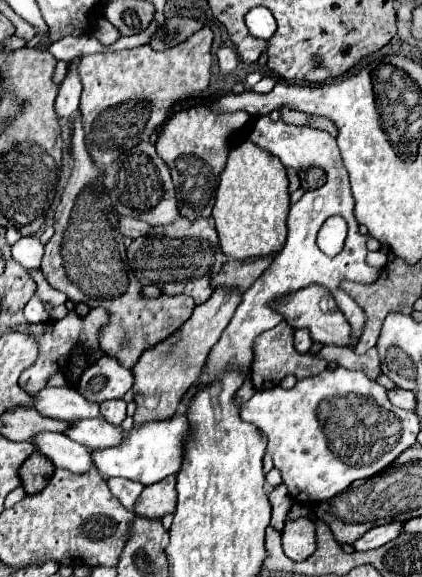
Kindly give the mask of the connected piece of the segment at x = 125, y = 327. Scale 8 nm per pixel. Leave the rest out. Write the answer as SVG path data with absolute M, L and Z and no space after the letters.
M81 113L75 115L73 119L73 133L71 133L71 159L73 159L73 169L71 177L65 185L65 191L61 195L61 203L57 207L57 217L55 217L55 233L53 237L45 243L45 253L41 259L41 273L45 275L47 283L65 293L71 301L83 301L91 309L93 307L103 307L109 311L109 321L101 327L99 331L99 345L101 349L115 357L123 367L133 367L141 353L159 341L167 339L173 331L177 331L193 313L195 301L187 295L159 295L155 299L143 299L139 295L141 283L135 279L135 275L129 271L127 259L125 259L125 243L123 235L117 231L119 215L113 211L113 205L109 201L109 191L105 191L103 177L105 171L93 163L85 139L83 139L83 123L81 123Z

